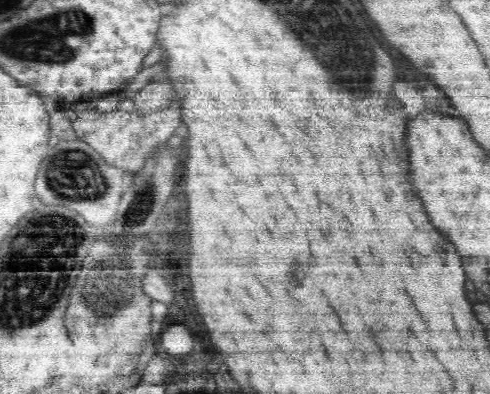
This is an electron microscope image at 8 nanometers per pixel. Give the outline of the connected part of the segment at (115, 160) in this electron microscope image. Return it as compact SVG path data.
M172 102L162 110L145 113L129 113L116 110L102 113L87 109L77 112L73 127L78 139L90 144L92 148L103 156L103 159L116 168L123 168L128 180L144 168L144 160L148 160L149 153L160 144L164 144L180 126L180 104Z

